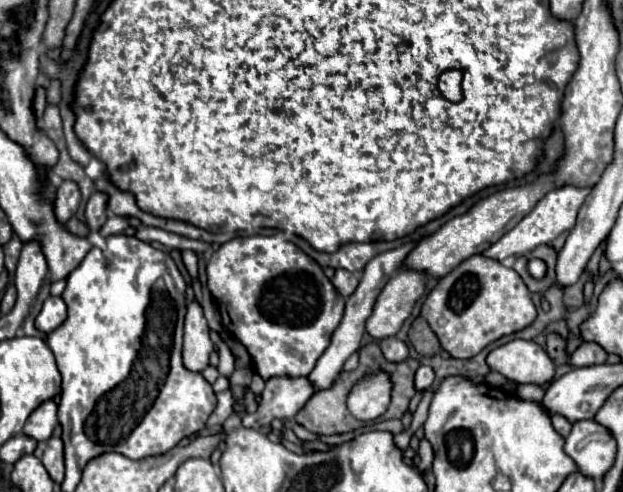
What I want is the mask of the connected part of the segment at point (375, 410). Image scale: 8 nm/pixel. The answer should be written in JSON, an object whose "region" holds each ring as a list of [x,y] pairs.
{"region":[[[379,372],[371,374],[357,382],[357,386],[347,398],[347,406],[351,414],[355,414],[355,418],[375,420],[389,406],[389,398],[391,398],[389,390],[391,390],[391,380],[387,378],[387,374],[379,374]]]}

